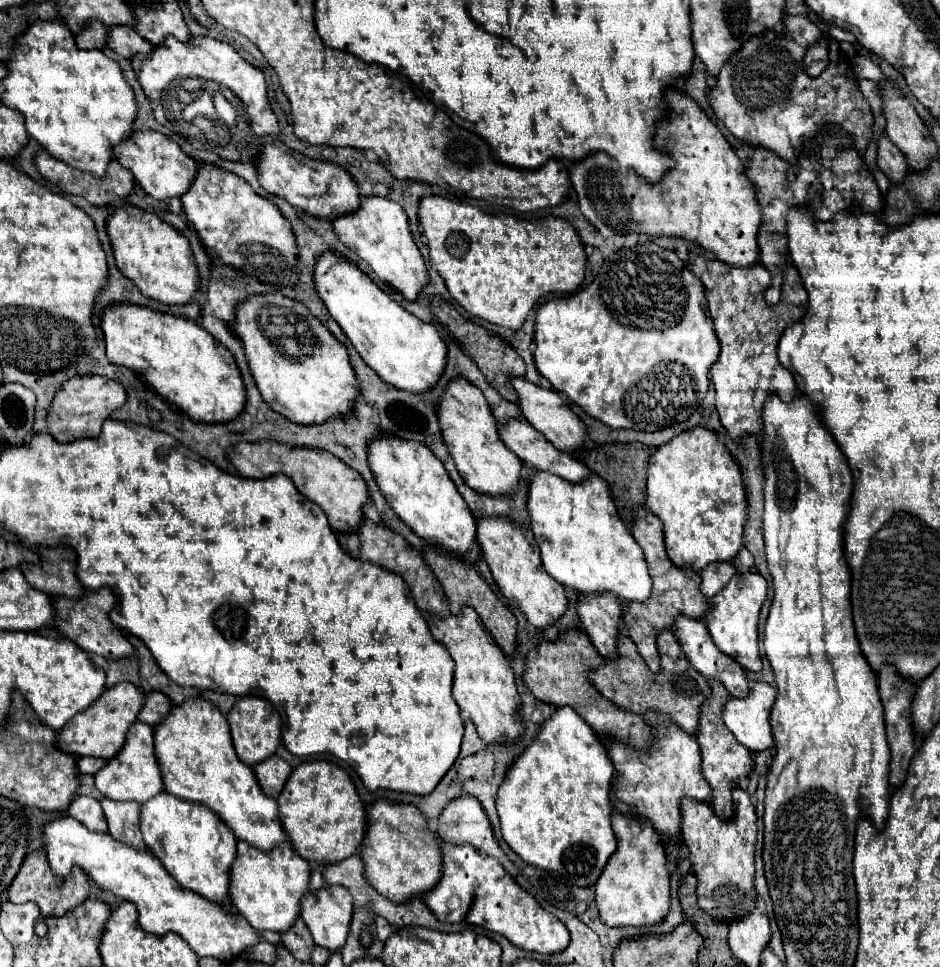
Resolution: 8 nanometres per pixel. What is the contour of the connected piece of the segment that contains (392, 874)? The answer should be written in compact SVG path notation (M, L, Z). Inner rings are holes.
M376 801L368 809L368 829L362 843L364 875L394 903L406 903L412 897L422 897L434 889L442 875L442 847L438 833L428 829L426 817L414 805L400 805L390 801Z

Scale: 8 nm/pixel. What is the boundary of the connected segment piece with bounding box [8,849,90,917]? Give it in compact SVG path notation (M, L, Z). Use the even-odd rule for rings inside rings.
M32 851L24 863L20 865L18 875L14 877L14 881L8 887L8 895L12 903L36 903L42 911L42 915L50 915L50 917L62 917L68 911L76 909L78 905L82 905L88 899L90 893L90 883L88 883L88 875L82 875L82 871L76 871L76 875L72 875L72 879L68 881L60 881L56 879L56 875L52 875L48 861L44 859L44 851Z

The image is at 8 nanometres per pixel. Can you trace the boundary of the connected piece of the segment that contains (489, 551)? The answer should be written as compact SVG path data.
M480 519L476 537L496 585L502 595L524 613L526 621L540 631L560 621L568 609L568 597L564 587L544 571L532 531L528 527L516 527L516 523L508 519Z

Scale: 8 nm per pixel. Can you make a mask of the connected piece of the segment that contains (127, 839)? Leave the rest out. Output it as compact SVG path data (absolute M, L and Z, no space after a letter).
M102 799L100 803L108 821L110 835L116 841L128 843L136 851L144 851L146 843L140 833L140 805L138 803L112 803L112 799Z

